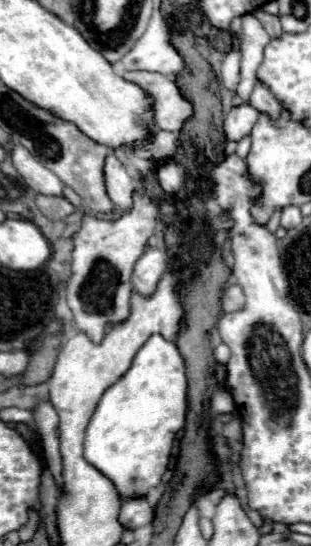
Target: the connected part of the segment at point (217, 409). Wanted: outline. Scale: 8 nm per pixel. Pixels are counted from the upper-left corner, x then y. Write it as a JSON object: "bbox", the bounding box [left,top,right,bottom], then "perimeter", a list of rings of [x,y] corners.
{"bbox":[211,390,235,418],"perimeter":[[[219,390],[215,392],[215,396],[211,398],[211,410],[213,410],[213,418],[221,412],[233,412],[235,410],[235,402],[231,398],[231,394],[227,390]]]}

